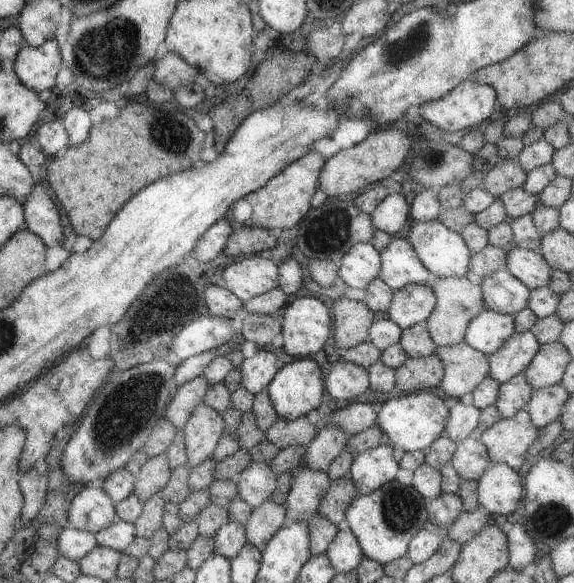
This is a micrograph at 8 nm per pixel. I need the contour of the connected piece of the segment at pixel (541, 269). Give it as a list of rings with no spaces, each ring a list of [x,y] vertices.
[[[511,245],[505,255],[505,270],[530,291],[546,286],[552,269],[537,251]]]

